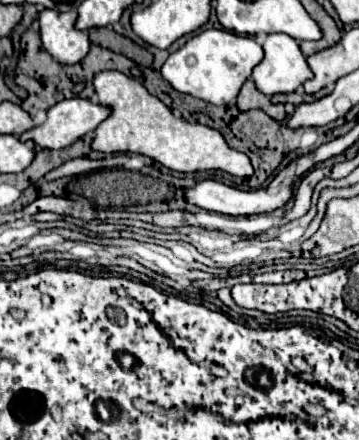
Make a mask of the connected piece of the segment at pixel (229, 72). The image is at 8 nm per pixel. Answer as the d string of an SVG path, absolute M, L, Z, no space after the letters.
M204 30L190 38L182 48L172 52L162 66L162 78L170 82L176 92L196 96L210 104L230 104L236 100L242 84L250 78L254 66L264 58L262 46L248 36L240 36L228 30Z

